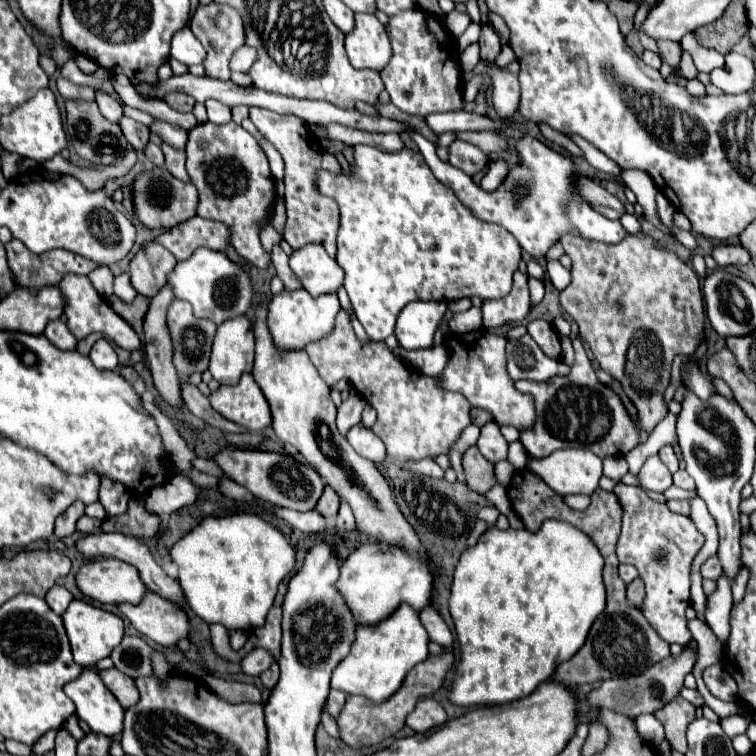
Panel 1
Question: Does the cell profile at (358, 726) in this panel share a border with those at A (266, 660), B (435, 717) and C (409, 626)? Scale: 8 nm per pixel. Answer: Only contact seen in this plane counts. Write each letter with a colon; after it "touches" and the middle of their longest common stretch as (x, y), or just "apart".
A: apart
B: touches (415, 705)
C: touches (396, 690)

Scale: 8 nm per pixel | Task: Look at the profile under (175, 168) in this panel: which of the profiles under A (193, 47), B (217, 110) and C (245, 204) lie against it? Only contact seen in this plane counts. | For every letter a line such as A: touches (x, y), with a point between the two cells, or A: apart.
A: apart
B: apart
C: touches (186, 168)

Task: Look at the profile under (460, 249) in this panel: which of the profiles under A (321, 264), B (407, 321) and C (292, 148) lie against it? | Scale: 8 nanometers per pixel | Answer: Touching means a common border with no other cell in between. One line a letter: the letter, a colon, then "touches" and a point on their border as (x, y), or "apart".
A: touches (342, 269)
B: touches (412, 302)
C: touches (334, 199)

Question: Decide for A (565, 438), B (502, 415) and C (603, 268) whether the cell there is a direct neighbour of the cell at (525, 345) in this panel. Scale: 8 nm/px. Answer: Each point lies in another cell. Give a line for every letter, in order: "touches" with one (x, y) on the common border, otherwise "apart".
A: touches (546, 380)
B: touches (505, 363)
C: apart

